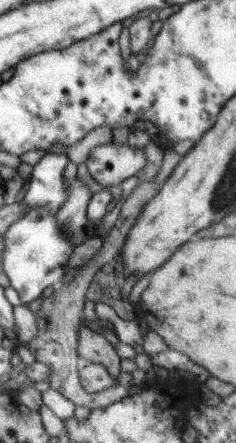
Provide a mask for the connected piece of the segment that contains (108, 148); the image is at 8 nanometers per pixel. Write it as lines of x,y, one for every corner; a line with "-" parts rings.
108,142
94,147
85,162
91,177
104,187
121,185
125,179
137,176
147,165
145,147
131,147

